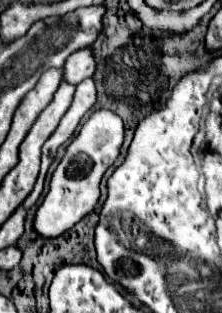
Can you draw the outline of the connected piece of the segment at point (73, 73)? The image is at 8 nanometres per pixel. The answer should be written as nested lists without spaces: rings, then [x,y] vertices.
[[[84,48],[84,50],[78,50],[74,52],[66,64],[64,64],[64,72],[62,72],[62,82],[68,82],[68,84],[80,84],[82,80],[90,78],[96,70],[96,62],[92,58],[92,52],[90,48]]]

